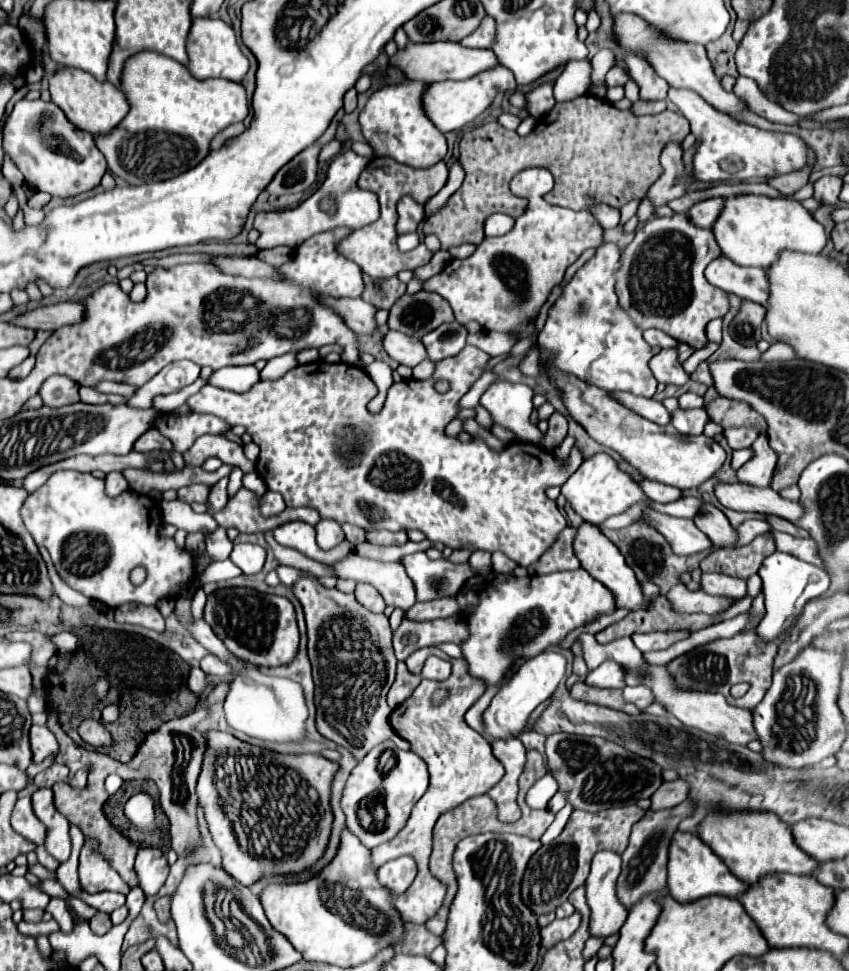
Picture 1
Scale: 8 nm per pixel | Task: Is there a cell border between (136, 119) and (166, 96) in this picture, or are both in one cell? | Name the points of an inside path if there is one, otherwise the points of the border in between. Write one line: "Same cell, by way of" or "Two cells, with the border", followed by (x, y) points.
Same cell, by way of (153, 107)

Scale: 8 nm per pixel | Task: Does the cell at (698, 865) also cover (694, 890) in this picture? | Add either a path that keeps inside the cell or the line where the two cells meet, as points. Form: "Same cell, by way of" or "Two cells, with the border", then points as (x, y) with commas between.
Same cell, by way of (701, 878)

